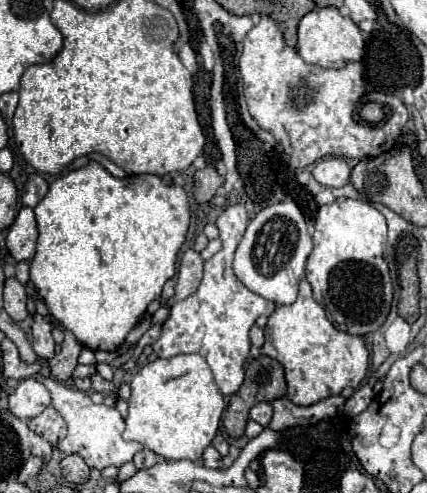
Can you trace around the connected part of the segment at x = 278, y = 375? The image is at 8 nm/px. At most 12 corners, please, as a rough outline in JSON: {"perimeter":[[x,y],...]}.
{"perimeter":[[261,354],[245,370],[245,382],[229,400],[223,428],[245,434],[257,402],[283,398],[283,366]]}

